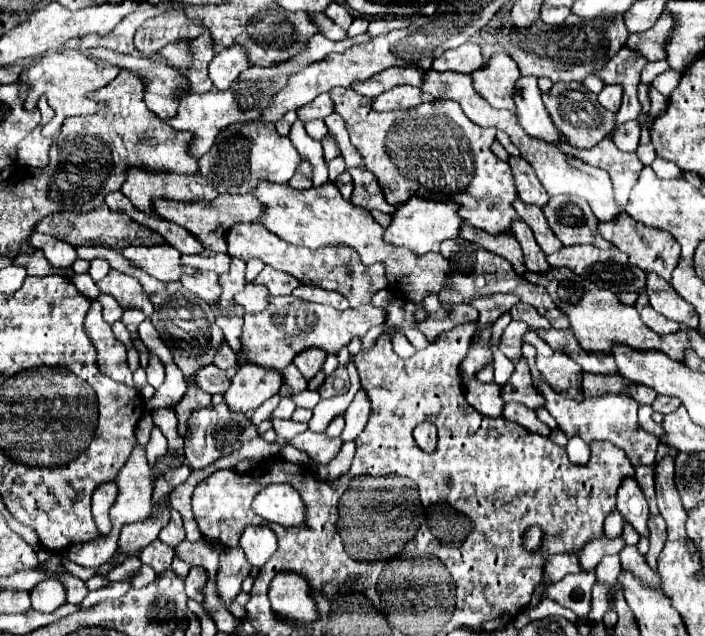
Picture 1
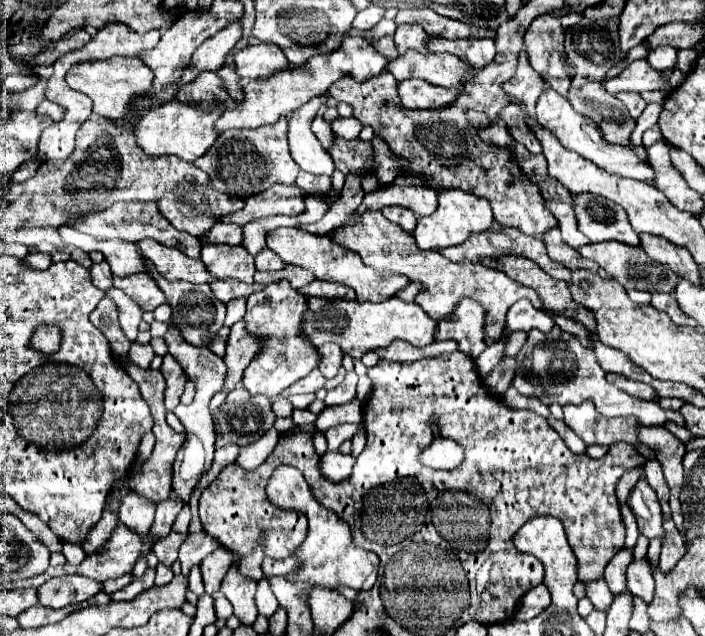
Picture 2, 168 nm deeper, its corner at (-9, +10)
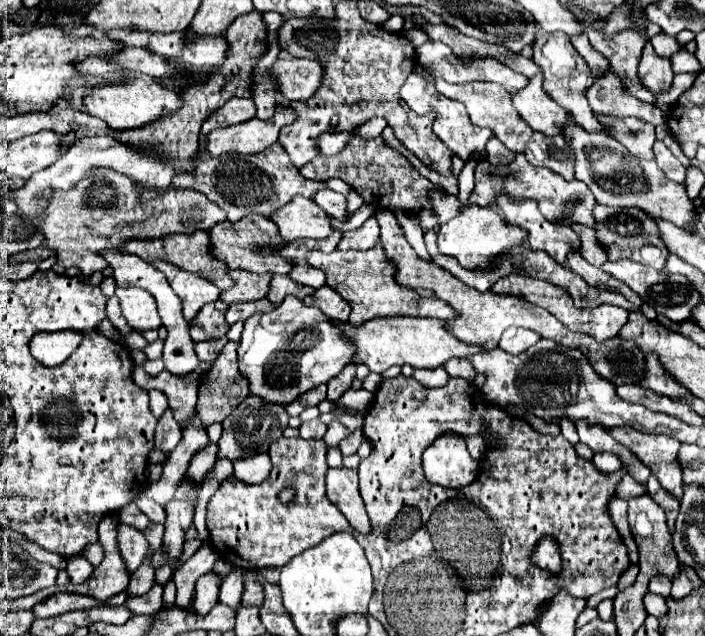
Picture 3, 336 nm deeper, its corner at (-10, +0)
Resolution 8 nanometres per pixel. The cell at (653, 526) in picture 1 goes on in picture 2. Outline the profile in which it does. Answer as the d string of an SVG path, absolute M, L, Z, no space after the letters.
M665 517L663 527L665 527L665 537L663 537L663 551L661 551L661 557L659 557L659 567L661 567L661 571L667 573L683 557L685 541L679 535L679 531L677 531L677 527L675 527L671 517Z

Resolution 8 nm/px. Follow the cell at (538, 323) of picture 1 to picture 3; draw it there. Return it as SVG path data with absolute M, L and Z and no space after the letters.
M510 327L504 331L498 347L512 355L520 355L520 353L528 351L538 339L540 339L540 335L536 335L534 331L528 331L522 327Z

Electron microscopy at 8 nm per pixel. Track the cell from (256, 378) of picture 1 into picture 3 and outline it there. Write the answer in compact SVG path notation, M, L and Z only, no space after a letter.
M288 295L284 303L278 305L272 313L256 313L244 323L244 333L238 347L238 367L240 373L248 379L252 395L258 395L268 403L288 405L302 393L336 377L344 365L354 363L354 355L356 345L318 307L308 307L298 297Z

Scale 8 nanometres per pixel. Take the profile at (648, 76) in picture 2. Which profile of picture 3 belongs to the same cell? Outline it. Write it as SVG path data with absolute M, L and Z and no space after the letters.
M650 43L644 45L644 53L638 65L638 73L640 73L640 81L654 93L662 93L668 91L674 79L674 71L672 71L672 61L670 59L660 59L660 55L656 55L654 47Z

